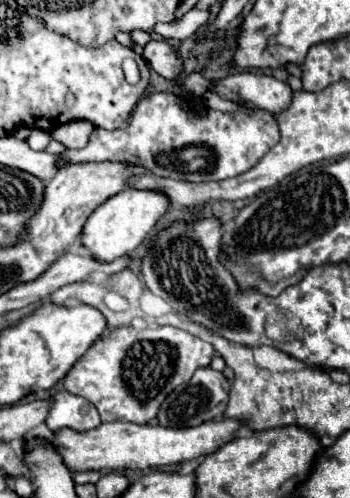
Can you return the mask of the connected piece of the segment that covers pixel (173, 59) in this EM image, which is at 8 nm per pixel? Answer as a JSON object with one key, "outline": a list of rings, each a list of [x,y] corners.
{"outline":[[[151,40],[145,46],[145,60],[163,78],[167,78],[167,80],[179,80],[179,74],[183,70],[183,62],[181,62],[177,50],[173,50],[167,42],[155,42],[155,40]]]}

